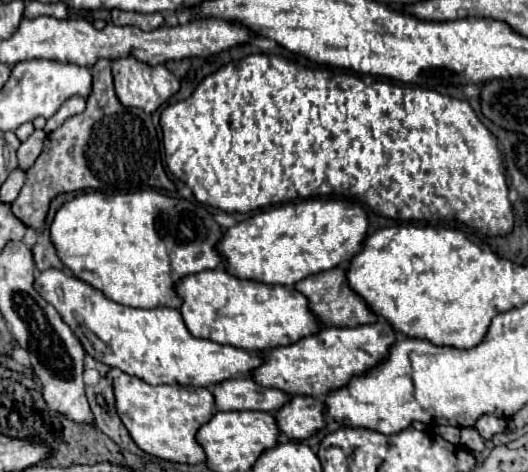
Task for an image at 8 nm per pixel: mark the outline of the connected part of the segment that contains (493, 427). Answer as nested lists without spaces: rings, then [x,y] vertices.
[[[482,416],[478,422],[476,422],[476,428],[478,432],[484,436],[484,438],[490,438],[492,434],[496,432],[502,432],[506,428],[506,422],[502,418],[494,418],[494,416]]]

